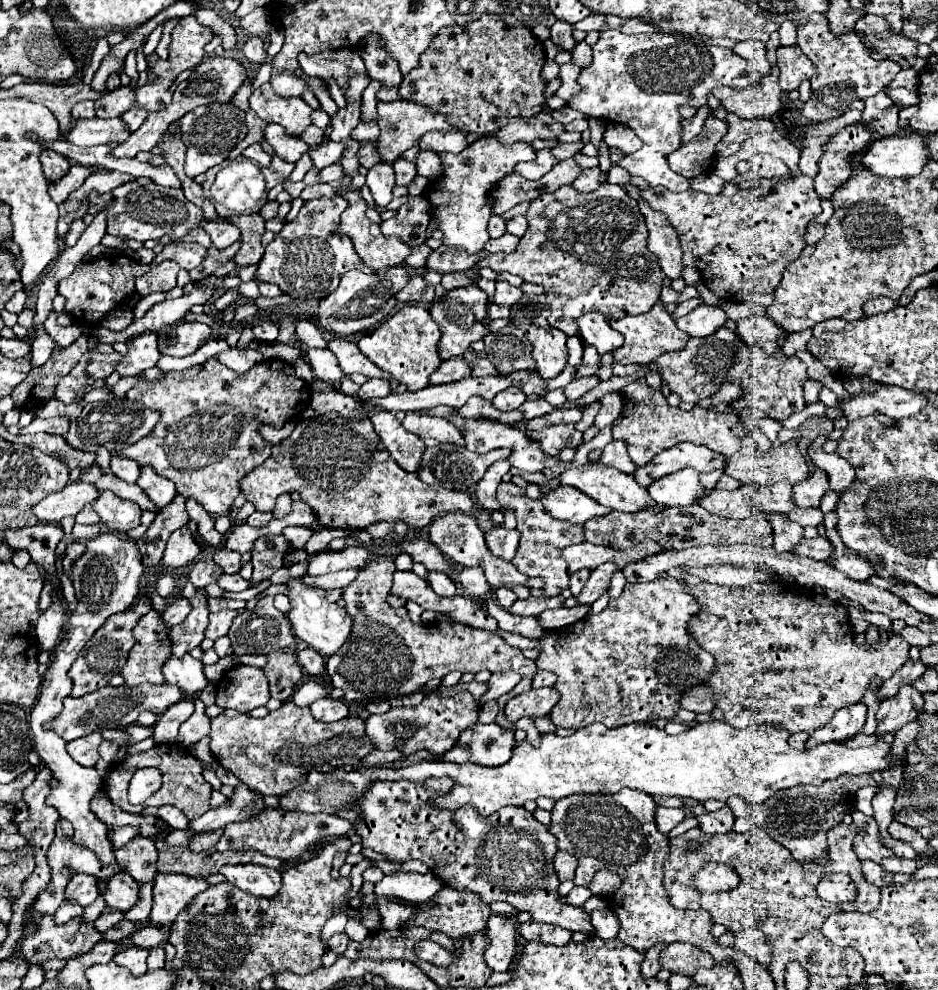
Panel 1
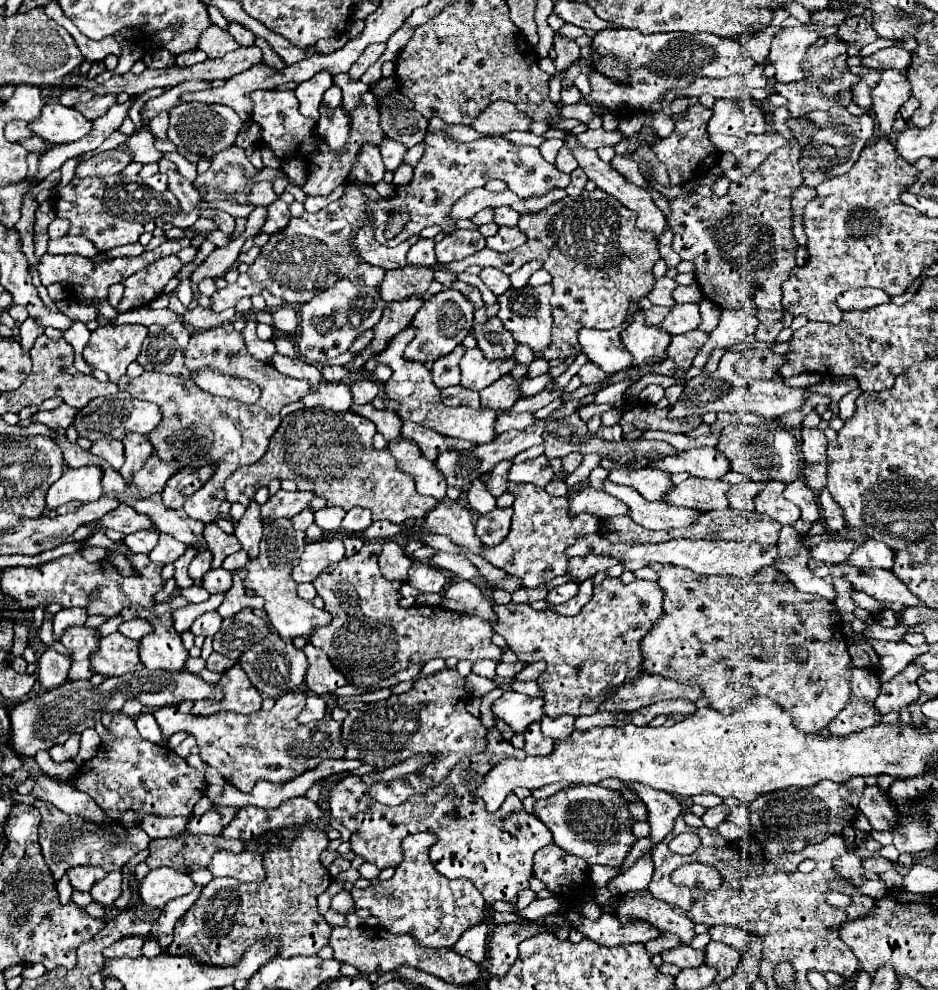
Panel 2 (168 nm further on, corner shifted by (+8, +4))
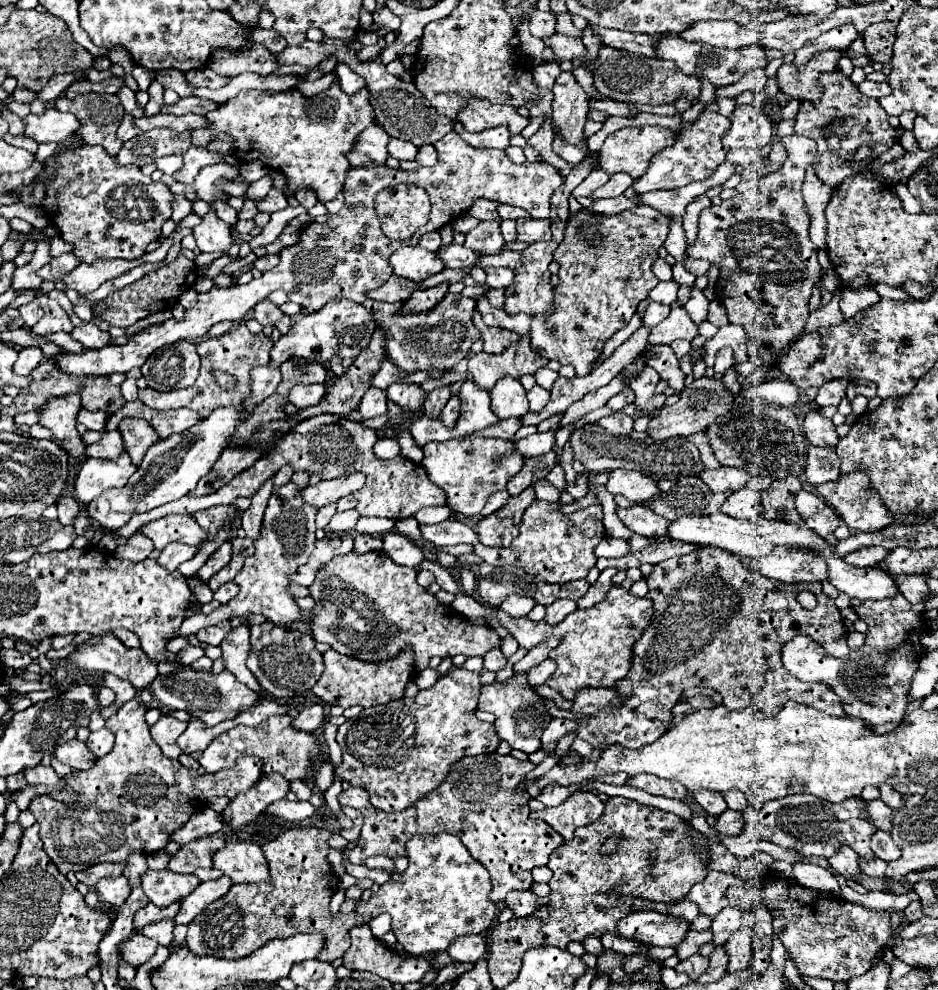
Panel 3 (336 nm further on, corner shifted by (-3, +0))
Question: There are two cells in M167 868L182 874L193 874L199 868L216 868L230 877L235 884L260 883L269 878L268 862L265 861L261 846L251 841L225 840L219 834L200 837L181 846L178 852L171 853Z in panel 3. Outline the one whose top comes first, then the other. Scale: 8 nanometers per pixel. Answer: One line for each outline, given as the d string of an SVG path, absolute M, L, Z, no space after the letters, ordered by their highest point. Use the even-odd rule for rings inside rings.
M219 834L207 835L181 846L178 852L171 853L167 868L174 873L193 874L195 869L213 868L212 856L225 845Z
M237 839L225 840L225 845L212 856L213 868L219 869L233 883L260 883L269 878L268 862L261 846Z

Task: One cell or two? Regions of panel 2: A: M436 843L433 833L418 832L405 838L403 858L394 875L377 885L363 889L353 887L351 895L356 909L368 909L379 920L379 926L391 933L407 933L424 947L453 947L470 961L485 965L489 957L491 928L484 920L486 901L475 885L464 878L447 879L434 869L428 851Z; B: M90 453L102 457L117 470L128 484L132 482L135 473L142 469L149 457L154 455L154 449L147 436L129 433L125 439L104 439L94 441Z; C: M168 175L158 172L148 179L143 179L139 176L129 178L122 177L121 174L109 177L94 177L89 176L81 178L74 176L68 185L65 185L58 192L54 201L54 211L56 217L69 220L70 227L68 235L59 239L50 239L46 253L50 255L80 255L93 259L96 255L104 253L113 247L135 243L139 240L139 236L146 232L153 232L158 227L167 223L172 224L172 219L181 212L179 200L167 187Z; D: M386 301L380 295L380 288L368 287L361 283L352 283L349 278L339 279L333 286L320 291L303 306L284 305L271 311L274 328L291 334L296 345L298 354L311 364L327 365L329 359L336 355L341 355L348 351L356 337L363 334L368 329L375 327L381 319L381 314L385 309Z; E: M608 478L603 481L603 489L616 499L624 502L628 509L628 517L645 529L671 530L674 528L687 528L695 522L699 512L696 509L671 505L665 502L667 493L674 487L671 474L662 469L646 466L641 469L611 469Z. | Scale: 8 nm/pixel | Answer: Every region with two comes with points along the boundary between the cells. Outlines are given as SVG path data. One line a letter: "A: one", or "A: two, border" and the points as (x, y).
A: two, border (483, 920), (481, 919), (466, 930), (454, 945)
B: two, border (122, 441), (124, 462), (118, 471)
C: two, border (68, 235), (84, 236), (99, 251)
D: two, border (298, 309), (299, 327), (293, 337)
E: two, border (608, 477), (614, 482), (634, 488), (648, 500), (663, 500)

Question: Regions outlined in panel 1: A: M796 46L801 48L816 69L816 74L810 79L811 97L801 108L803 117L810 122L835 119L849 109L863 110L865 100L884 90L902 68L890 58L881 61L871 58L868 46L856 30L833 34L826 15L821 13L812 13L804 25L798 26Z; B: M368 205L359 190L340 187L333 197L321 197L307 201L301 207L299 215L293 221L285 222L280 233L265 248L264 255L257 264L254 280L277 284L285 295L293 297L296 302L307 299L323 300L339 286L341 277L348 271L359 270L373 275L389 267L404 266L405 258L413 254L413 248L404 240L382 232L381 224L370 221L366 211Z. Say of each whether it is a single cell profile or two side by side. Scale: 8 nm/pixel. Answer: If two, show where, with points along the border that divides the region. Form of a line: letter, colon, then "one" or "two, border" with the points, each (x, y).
A: one
B: two, border (337, 194), (347, 202), (337, 230), (349, 238), (357, 255), (377, 271)

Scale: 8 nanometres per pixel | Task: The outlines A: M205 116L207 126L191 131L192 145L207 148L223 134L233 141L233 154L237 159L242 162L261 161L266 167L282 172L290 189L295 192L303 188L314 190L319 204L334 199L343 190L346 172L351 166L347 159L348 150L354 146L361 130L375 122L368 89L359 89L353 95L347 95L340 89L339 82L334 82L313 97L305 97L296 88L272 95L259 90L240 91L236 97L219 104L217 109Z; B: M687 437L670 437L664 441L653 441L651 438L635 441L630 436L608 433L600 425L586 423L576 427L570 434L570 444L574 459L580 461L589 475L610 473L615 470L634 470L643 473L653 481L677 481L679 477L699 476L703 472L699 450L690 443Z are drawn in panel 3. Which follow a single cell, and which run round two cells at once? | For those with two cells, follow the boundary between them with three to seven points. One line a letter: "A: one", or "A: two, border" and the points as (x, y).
A: one
B: one

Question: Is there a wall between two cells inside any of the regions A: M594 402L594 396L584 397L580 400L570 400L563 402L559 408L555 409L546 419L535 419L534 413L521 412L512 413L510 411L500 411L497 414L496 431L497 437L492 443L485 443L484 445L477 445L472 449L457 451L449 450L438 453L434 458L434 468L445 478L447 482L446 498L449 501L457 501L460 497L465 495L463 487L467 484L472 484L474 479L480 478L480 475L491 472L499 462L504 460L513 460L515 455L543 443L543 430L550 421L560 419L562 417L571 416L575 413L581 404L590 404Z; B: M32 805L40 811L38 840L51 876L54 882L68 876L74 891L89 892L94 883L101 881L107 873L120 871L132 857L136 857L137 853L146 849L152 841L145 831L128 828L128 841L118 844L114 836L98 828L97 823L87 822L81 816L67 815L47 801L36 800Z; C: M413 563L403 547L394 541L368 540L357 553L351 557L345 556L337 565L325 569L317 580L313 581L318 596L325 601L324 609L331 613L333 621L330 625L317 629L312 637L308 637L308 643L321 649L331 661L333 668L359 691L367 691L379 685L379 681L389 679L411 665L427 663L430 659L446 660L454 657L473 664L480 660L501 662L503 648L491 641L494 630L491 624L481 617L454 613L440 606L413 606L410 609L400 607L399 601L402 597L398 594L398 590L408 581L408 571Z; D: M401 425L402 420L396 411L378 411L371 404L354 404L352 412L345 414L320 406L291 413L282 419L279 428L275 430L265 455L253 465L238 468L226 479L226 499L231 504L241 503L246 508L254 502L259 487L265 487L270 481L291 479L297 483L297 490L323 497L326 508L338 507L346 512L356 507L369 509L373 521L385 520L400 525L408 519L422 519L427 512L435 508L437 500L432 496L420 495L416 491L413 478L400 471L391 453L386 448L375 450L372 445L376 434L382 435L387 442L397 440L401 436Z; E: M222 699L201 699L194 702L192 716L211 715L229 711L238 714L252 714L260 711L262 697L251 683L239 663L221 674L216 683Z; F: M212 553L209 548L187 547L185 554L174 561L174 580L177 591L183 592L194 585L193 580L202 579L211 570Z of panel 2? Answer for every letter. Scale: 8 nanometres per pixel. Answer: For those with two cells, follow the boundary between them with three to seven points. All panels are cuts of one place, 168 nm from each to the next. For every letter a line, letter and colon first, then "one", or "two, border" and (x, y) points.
A: two, border (535, 419), (529, 426), (523, 429), (510, 429), (498, 434)
B: two, border (106, 873), (97, 866), (78, 865), (71, 866), (65, 872), (66, 875)
C: two, border (382, 542), (382, 548), (377, 560), (380, 572), (386, 579), (397, 580), (402, 583)
D: two, border (352, 412), (368, 418), (375, 425), (375, 430), (378, 433)
E: one
F: two, border (199, 549), (187, 567), (187, 573), (193, 579)

